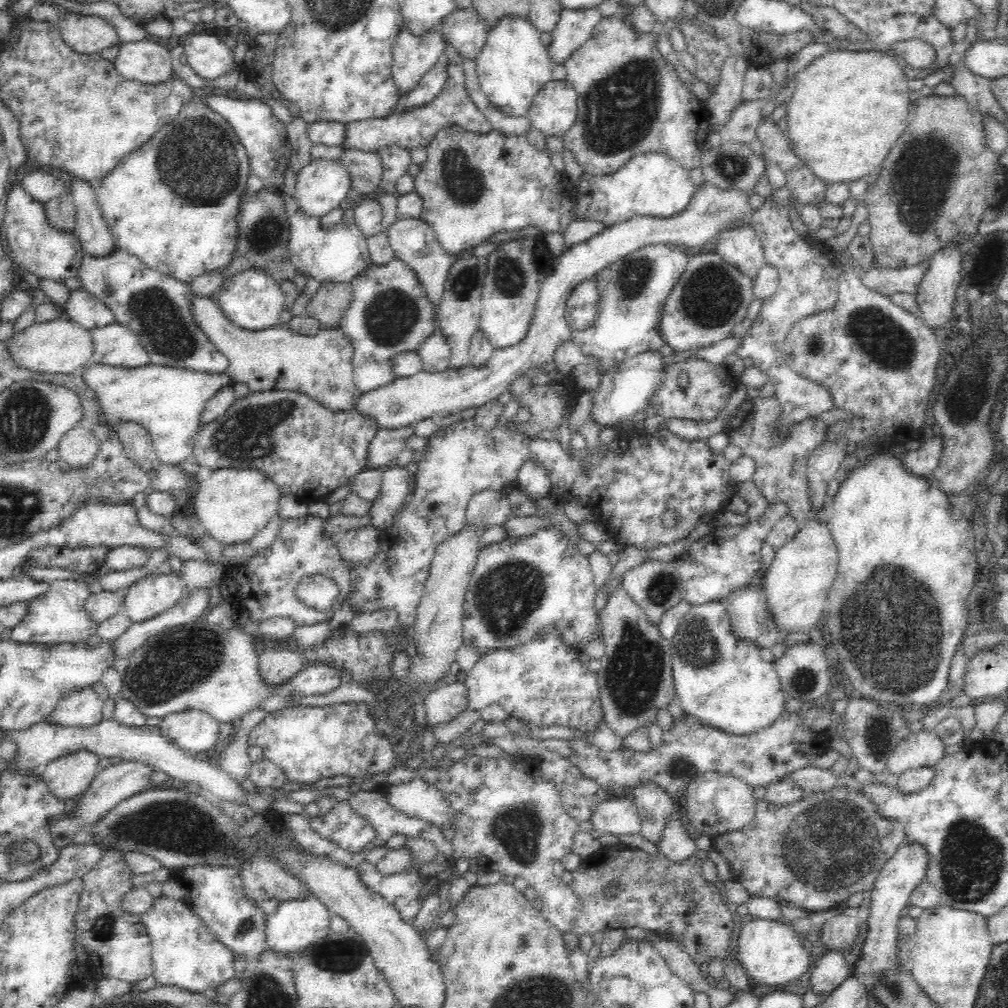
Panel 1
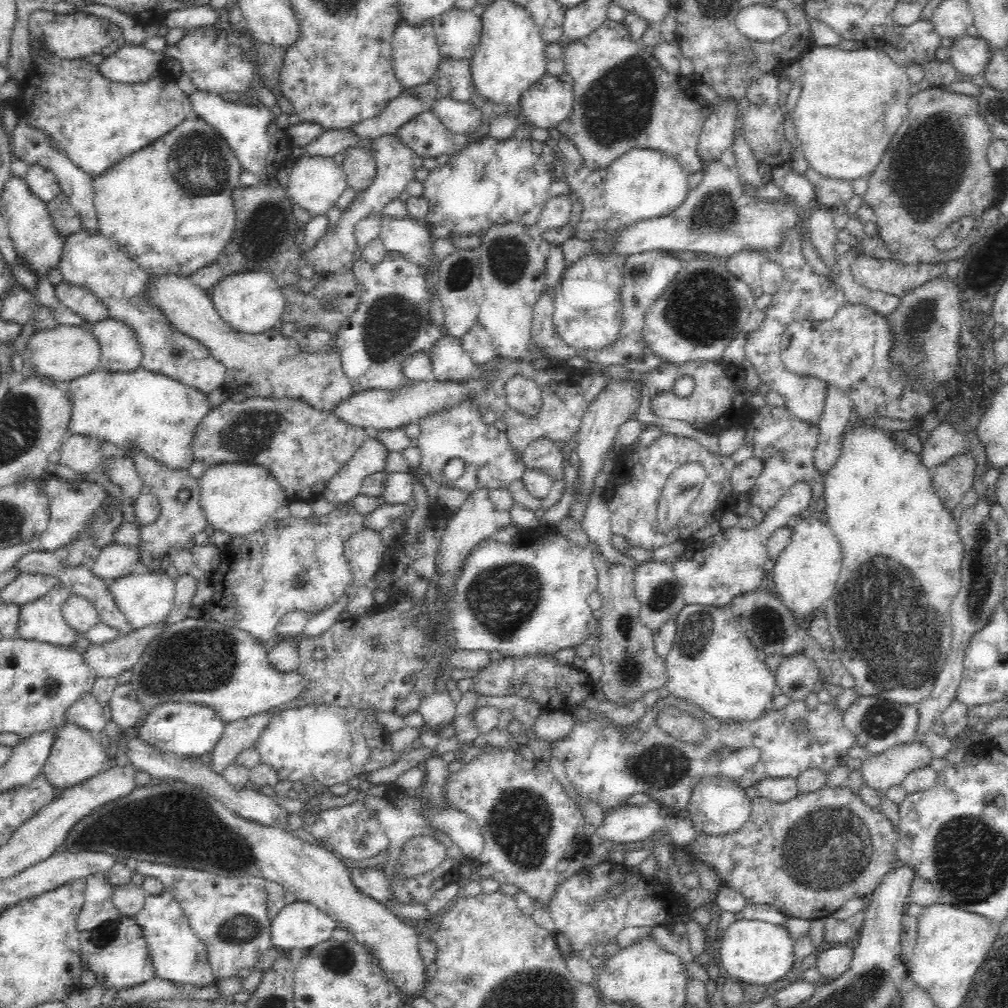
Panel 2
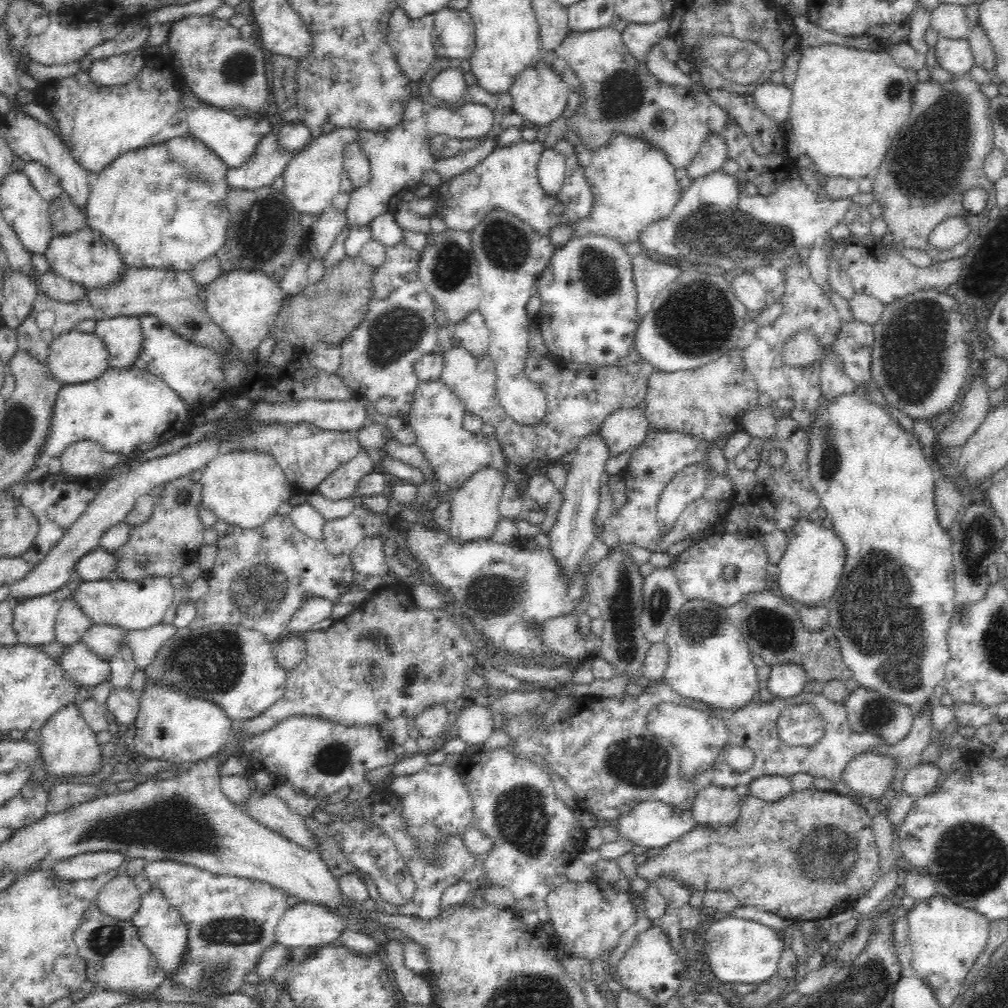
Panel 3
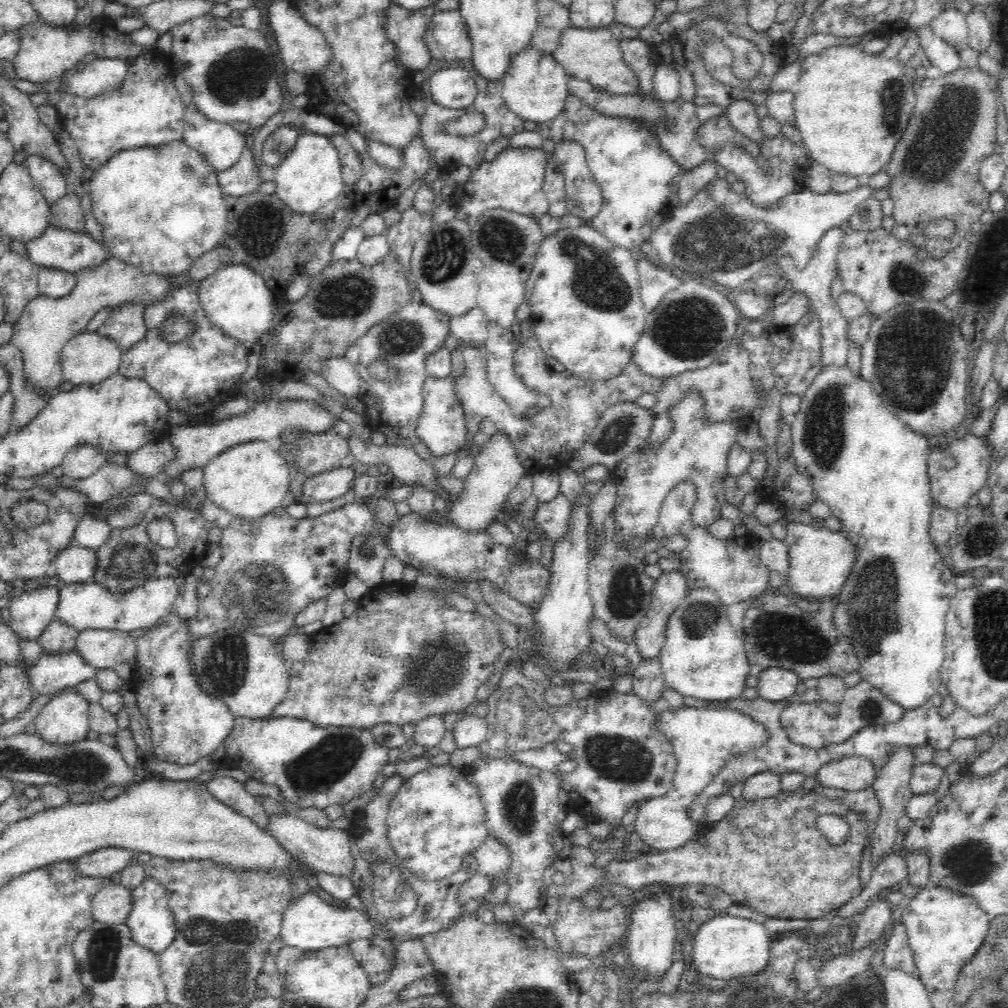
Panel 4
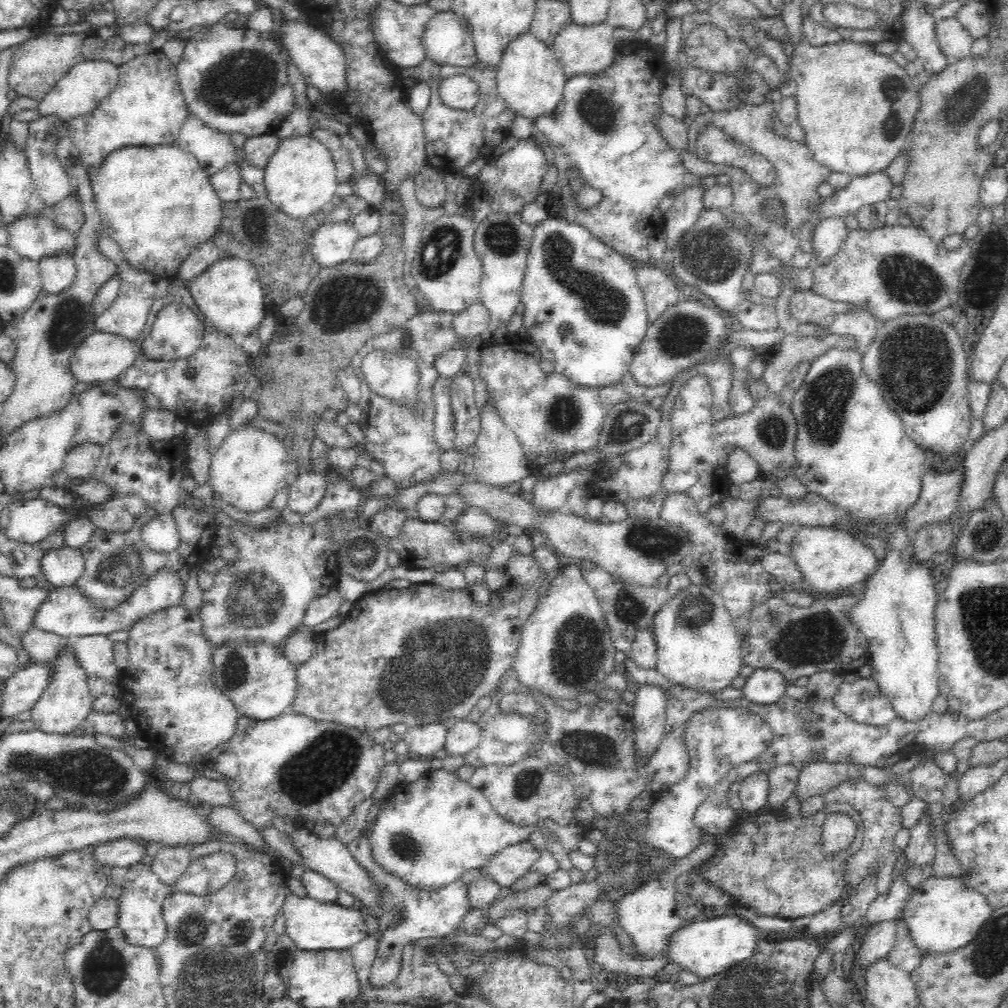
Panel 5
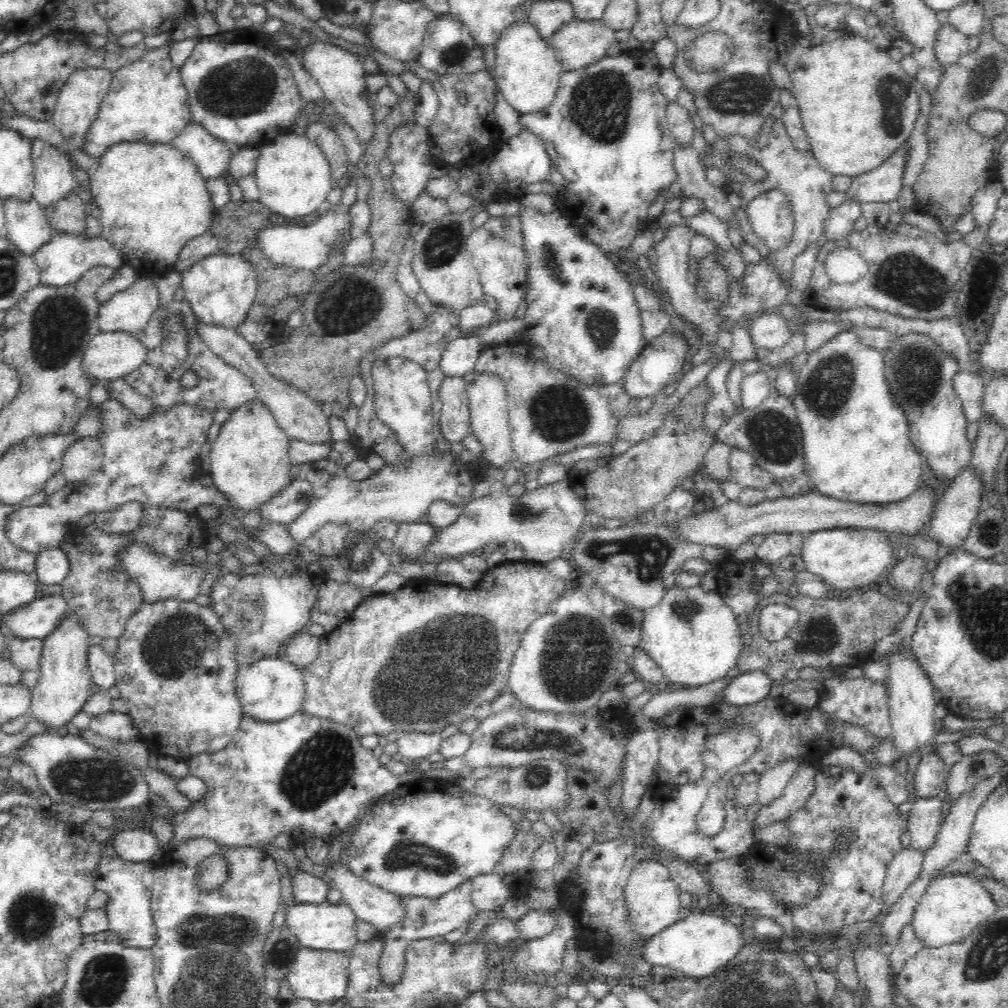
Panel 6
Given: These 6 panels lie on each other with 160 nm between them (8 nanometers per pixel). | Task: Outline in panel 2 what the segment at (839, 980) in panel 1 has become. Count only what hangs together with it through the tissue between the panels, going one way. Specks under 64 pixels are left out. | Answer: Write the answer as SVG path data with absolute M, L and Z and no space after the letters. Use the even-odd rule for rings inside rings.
M852 944L823 946L815 966L820 974L821 983L832 983L846 973L852 960L852 947Z

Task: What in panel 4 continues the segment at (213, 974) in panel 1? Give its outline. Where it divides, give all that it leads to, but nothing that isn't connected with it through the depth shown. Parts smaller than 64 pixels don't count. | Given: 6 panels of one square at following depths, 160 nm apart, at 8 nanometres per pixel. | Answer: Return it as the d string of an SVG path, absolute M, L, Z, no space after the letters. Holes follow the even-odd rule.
M145 876L144 880L132 890L133 908L125 923L131 931L133 940L148 950L161 954L177 938L178 926L169 906L166 889L153 878Z

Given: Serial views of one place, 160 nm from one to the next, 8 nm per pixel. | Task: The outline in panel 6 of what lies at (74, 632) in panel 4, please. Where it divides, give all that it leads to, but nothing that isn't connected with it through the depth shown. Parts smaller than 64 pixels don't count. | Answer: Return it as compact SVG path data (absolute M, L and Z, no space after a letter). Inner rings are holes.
M14 636L7 640L7 648L10 650L9 658L20 667L22 672L37 671L40 667L40 658L44 639L36 637L22 638Z

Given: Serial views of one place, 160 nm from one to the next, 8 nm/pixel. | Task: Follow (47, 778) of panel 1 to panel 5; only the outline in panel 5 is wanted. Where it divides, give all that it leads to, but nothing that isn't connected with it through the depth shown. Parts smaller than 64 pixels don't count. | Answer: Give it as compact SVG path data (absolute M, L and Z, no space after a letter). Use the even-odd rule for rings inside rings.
M70 645L66 646L64 650L60 650L53 662L56 665L56 672L54 672L48 688L44 690L36 705L30 710L31 720L35 728L42 732L56 734L74 732L74 728L81 726L88 714L93 711L94 699L88 688L87 675L77 663L77 658Z

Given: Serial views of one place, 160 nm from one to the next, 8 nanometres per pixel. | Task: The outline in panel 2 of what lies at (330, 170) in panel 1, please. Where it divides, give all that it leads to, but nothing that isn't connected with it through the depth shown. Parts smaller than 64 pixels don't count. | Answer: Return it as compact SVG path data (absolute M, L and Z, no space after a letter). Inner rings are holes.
M305 154L300 159L294 160L294 166L289 173L287 192L310 217L316 217L334 208L336 200L342 196L342 192L347 187L346 173L343 167L338 166L335 158Z

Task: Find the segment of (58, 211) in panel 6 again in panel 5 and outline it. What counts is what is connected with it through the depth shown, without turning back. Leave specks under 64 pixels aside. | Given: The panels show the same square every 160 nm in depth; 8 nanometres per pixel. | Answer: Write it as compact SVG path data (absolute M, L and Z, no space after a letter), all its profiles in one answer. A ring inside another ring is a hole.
M75 194L63 198L56 205L47 206L42 216L53 221L58 227L71 230L75 234L85 224L84 211L80 199Z

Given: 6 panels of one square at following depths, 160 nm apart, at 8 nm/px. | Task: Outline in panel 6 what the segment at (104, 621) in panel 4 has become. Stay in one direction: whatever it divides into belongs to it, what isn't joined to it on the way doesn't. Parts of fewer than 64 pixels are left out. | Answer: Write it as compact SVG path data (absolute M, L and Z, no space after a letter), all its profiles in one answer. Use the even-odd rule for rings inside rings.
M141 544L130 546L123 557L123 566L127 569L128 577L140 587L141 599L144 604L164 602L170 598L182 601L192 601L199 593L198 585L202 578L202 567L196 564L179 564L166 557L156 557L152 550L147 550ZM63 594L43 595L41 598L36 597L32 604L12 612L10 616L2 614L2 620L6 622L14 636L28 638L36 637L45 639L50 636L64 620L68 618L68 601Z

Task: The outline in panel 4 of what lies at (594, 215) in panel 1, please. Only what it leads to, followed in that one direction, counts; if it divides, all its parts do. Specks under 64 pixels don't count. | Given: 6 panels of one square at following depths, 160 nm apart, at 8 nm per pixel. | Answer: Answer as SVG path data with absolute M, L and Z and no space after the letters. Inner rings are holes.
M571 94L564 110L552 120L539 122L536 131L554 144L573 140L584 147L587 165L601 190L602 204L595 218L582 221L581 226L594 228L634 254L640 251L640 246L648 242L650 234L663 222L671 206L668 201L670 188L680 177L681 166L633 119L600 114Z

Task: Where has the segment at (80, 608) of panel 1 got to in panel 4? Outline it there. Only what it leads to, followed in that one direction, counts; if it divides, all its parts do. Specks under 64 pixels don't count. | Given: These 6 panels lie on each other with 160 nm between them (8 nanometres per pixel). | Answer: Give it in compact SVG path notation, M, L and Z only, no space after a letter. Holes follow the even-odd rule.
M46 584L33 591L20 591L9 601L10 626L22 640L42 636L60 604L60 584Z

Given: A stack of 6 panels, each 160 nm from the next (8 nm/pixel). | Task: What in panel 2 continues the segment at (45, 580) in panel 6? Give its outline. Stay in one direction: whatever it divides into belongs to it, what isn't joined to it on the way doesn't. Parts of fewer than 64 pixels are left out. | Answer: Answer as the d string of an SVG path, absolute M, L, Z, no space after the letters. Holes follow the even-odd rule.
M112 543L100 550L92 571L104 580L118 579L140 572L141 561L142 554L138 547Z

